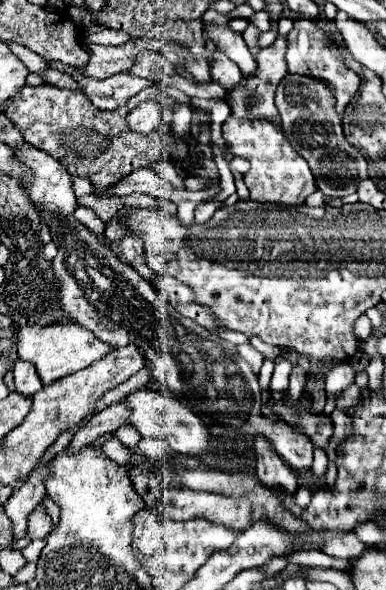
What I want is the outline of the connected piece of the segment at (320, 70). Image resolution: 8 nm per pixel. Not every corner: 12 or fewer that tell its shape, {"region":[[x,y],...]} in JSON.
{"region":[[314,21],[288,33],[288,73],[328,83],[342,117],[360,77]]}

